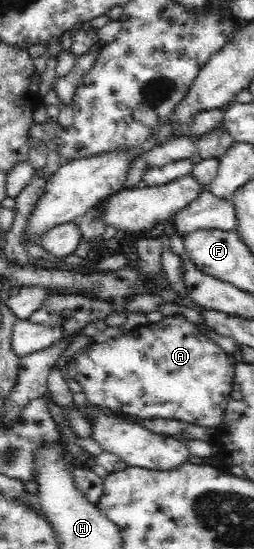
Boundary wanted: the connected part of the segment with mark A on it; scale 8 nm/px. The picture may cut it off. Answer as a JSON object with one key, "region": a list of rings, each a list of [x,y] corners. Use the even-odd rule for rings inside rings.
{"region":[[[175,314],[168,317],[164,316],[163,319],[158,322],[148,322],[145,325],[139,325],[129,333],[120,336],[117,339],[108,339],[107,342],[96,343],[95,345],[92,345],[92,348],[89,351],[78,351],[75,354],[74,359],[68,364],[68,374],[66,377],[75,387],[81,389],[84,394],[86,394],[90,405],[96,405],[102,407],[102,409],[112,409],[123,413],[124,415],[128,414],[140,419],[156,418],[176,420],[178,422],[186,422],[190,425],[202,426],[216,430],[222,425],[228,401],[231,400],[237,363],[238,362],[234,356],[228,354],[224,349],[208,339],[208,337],[200,332],[200,329],[198,329],[194,323],[190,323],[190,321],[184,319],[180,314]]]}

